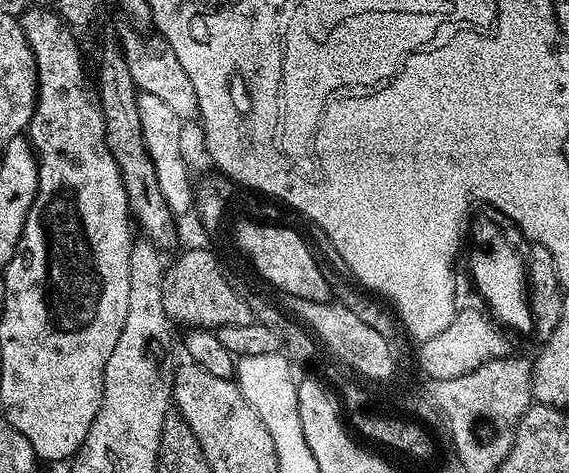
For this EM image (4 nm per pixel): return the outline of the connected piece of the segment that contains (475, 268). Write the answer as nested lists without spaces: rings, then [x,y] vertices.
[[[482,222],[474,230],[474,247],[470,250],[470,274],[481,301],[503,327],[529,335],[533,331],[530,300],[526,297],[526,267],[523,255],[506,239],[494,222]]]

